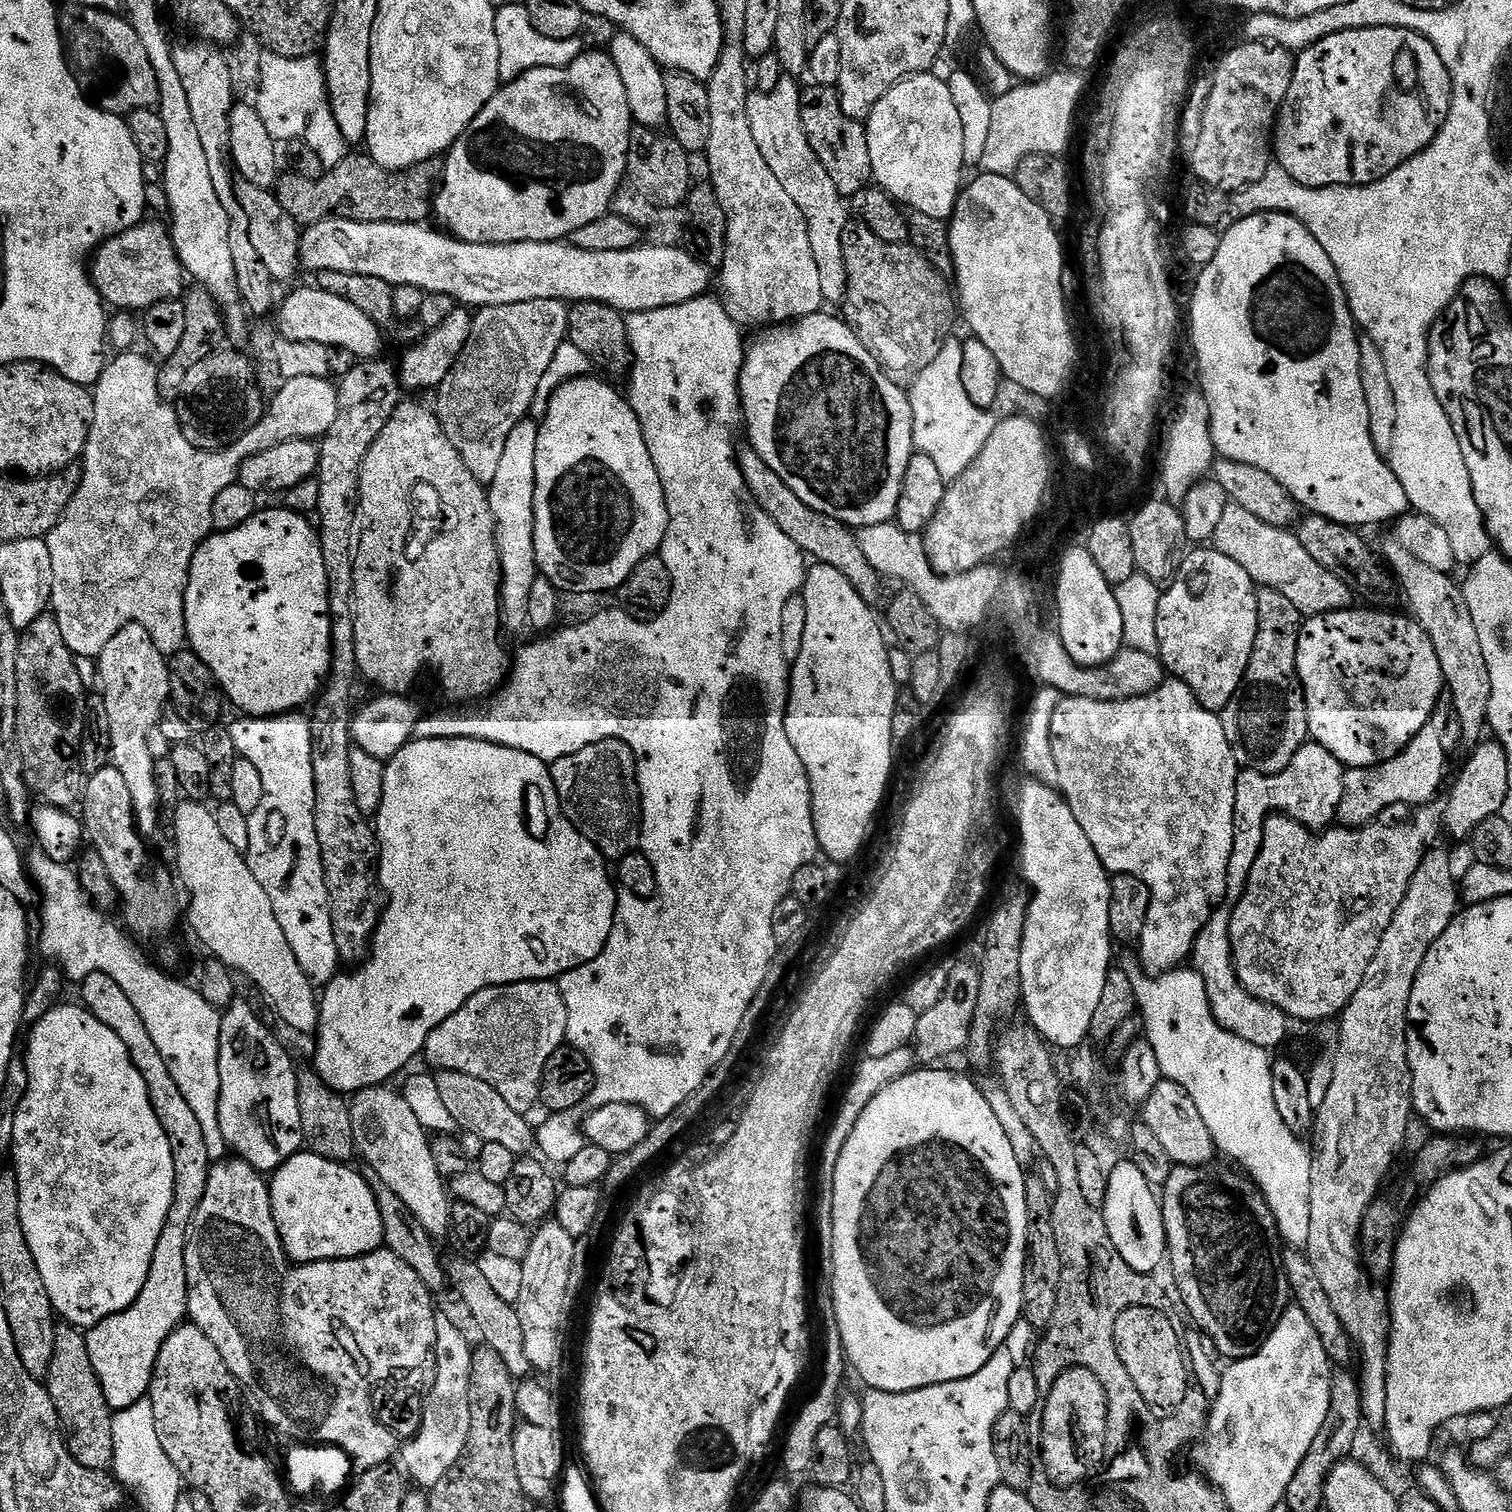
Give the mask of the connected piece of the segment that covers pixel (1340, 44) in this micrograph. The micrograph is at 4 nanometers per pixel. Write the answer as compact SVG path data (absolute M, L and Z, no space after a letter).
M1359 28L1330 34L1330 38L1322 38L1322 42L1305 48L1295 57L1295 62L1296 73L1290 82L1290 90L1286 94L1283 106L1280 107L1280 115L1276 122L1274 156L1279 167L1287 170L1290 178L1294 178L1302 186L1311 188L1359 186L1386 178L1386 174L1398 170L1398 166L1402 166L1407 160L1431 146L1436 135L1440 133L1440 127L1446 122L1452 105L1452 79L1438 50L1425 36L1419 36L1417 32L1405 28Z

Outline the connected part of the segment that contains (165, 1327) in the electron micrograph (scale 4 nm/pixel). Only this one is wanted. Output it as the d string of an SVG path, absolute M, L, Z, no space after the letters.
M95 972L87 976L79 988L83 1007L92 1012L102 1026L110 1026L110 1030L114 1030L126 1045L126 1050L130 1050L130 1058L134 1066L138 1066L138 1074L146 1078L154 1114L158 1114L158 1122L162 1122L162 1130L166 1130L166 1138L170 1138L170 1150L174 1154L174 1202L170 1206L166 1226L162 1226L162 1238L158 1238L158 1246L154 1246L154 1262L150 1262L146 1286L142 1286L142 1294L138 1294L126 1311L98 1322L86 1332L90 1362L98 1374L108 1407L119 1410L134 1406L134 1402L147 1397L154 1366L166 1338L170 1338L172 1331L185 1323L188 1316L186 1242L192 1219L202 1202L202 1194L206 1194L206 1182L214 1161L210 1154L206 1154L206 1142L194 1110L190 1110L186 1098L182 1098L182 1090L178 1090L170 1075L166 1058L158 1054L158 1046L154 1046L154 1038L150 1038L150 1030L146 1030L146 1022L142 1022L122 986L118 986L110 974Z

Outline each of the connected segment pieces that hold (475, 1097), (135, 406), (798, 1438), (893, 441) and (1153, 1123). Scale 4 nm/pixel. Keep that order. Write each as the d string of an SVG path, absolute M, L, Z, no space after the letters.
M437 1071L435 1077L439 1097L460 1130L477 1136L477 1141L485 1144L498 1142L501 1146L507 1146L517 1158L527 1157L537 1151L536 1128L528 1125L529 1117L523 1112L513 1110L506 1098L502 1098L502 1094L494 1090L494 1086L482 1082L482 1078L470 1078L470 1074L461 1072Z
M136 350L122 352L113 355L113 360L111 357L105 363L104 373L98 378L98 382L94 385L94 391L92 392L94 418L90 426L88 441L84 447L80 485L70 502L70 506L66 506L58 526L54 526L54 530L48 533L46 537L48 549L50 550L50 566L54 566L54 586L52 587L50 612L51 615L55 616L59 628L62 629L62 638L66 638L66 646L70 646L72 655L75 657L100 657L106 642L110 642L110 638L114 638L114 634L118 634L118 630L122 630L122 626L127 624L146 626L154 646L158 646L158 650L164 657L170 658L175 652L181 651L188 639L186 614L184 613L184 595L188 585L188 575L190 574L192 559L200 548L200 543L213 535L212 507L214 506L214 498L218 498L218 494L222 494L222 490L226 490L226 486L237 483L240 475L240 464L246 462L246 458L250 458L254 454L262 454L262 450L270 450L272 444L285 444L291 440L319 441L328 433L330 425L334 422L335 415L338 414L337 385L331 379L310 378L307 376L306 378L284 380L281 383L281 388L276 392L276 397L272 400L272 405L268 408L268 413L266 413L266 408L263 415L257 419L256 425L241 440L234 442L228 448L220 449L219 452L204 452L201 448L195 448L192 441L188 439L185 425L182 423L177 409L175 412L172 409L175 407L171 403L161 400L160 391L158 390L157 365L155 363L152 365L151 362L153 363L153 361L147 355L145 355L146 357L139 356L138 353L139 351Z
M824 1286L816 1292L816 1304L814 1300L814 1308L821 1312L825 1316L824 1320L824 1381L820 1384L820 1389L816 1392L816 1397L801 1410L796 1416L796 1421L792 1424L792 1429L788 1432L788 1437L784 1440L784 1468L789 1472L787 1475L800 1476L811 1469L814 1462L814 1446L818 1443L818 1433L822 1430L826 1430L828 1424L833 1423L836 1420L836 1410L840 1402L842 1395L842 1389L840 1387L844 1384L844 1368L846 1369L846 1357L844 1354L844 1343L842 1342L842 1334L838 1330L838 1322L836 1321L836 1311L834 1310L834 1298L832 1297L831 1287Z
M821 310L787 324L765 326L753 335L756 336L753 340L747 341L744 365L740 371L740 406L743 427L748 427L747 443L759 454L762 462L766 462L766 466L770 466L770 470L774 470L774 474L778 474L778 478L782 478L782 482L786 482L786 486L790 486L790 490L794 490L794 494L798 494L798 498L806 502L806 506L818 510L818 514L826 514L853 530L887 524L896 519L898 498L902 494L902 478L906 478L906 466L910 466L910 458L916 447L908 393L888 377L888 373L880 367L870 350L862 346L856 333L839 315L827 316L826 313L827 311Z
M1165 1079L1150 1094L1150 1098L1142 1105L1142 1123L1150 1126L1150 1130L1158 1137L1158 1143L1166 1149L1166 1154L1172 1159L1173 1165L1186 1168L1199 1168L1213 1163L1218 1156L1215 1142L1210 1131L1202 1120L1195 1106L1194 1099L1172 1080Z

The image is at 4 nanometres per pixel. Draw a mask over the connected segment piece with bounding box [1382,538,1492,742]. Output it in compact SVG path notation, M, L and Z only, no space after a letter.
M1395 538L1389 539L1384 552L1382 550L1382 556L1390 565L1398 584L1398 579L1400 579L1400 584L1404 587L1405 594L1408 595L1408 604L1412 607L1411 615L1423 626L1426 634L1430 634L1430 642L1434 642L1438 662L1442 662L1442 674L1447 691L1453 696L1454 709L1458 712L1458 719L1461 722L1463 739L1468 742L1469 740L1479 741L1485 735L1483 734L1484 724L1486 728L1490 720L1492 683L1490 682L1490 670L1486 666L1486 654L1482 654L1482 642L1478 642L1478 630L1474 630L1474 618L1470 616L1470 606L1466 606L1463 587L1457 581L1455 584L1449 573L1430 570L1426 562L1418 562L1418 558L1414 558L1414 554L1410 554L1410 550L1406 550L1406 546L1402 546Z

